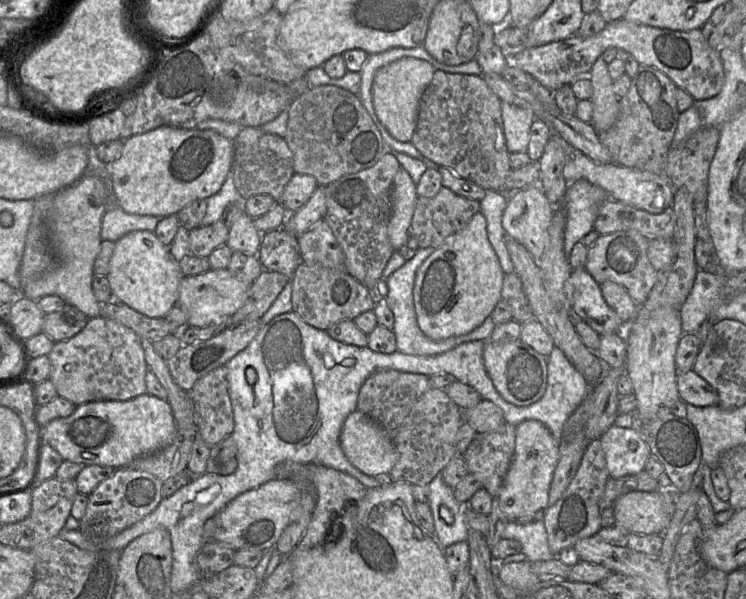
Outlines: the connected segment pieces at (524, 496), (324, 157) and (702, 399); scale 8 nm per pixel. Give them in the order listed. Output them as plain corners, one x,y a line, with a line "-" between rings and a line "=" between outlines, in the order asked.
528,419
516,427
514,456
500,488
500,509
509,522
527,524
543,518
549,505
549,490
559,460
559,444
540,421
=
334,85
310,88
287,108
286,141
293,154
296,174
313,176
319,186
375,165
391,149
354,93
=
693,369
677,376
680,399
697,407
716,406
719,402
717,391

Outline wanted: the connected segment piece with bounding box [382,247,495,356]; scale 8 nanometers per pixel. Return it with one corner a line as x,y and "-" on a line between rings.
427,247
419,248
415,256
406,261
398,251
395,251
390,257
385,266
382,278
383,281
383,297
394,315
393,333
396,337
397,350
403,354
418,355
418,356
433,356
444,353
455,348
465,342
474,340
488,341
492,335
495,324
491,316
487,317
483,323
469,332
461,336
453,336
444,340
435,341
428,338
419,328
417,323
413,290
415,277
418,268
421,264
434,252
436,248

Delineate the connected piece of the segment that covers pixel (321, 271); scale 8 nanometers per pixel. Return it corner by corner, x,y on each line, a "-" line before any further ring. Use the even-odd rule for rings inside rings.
302,263
291,277
292,307
305,323
327,331
342,320
354,320
360,314
374,310
376,296
345,269

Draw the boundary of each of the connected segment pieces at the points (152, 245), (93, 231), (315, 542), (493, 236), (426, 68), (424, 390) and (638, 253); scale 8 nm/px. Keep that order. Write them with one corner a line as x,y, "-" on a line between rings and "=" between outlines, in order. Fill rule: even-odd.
139,230
115,242
107,278
114,299
150,318
164,318
178,302
182,274
154,232
=
83,175
75,184
56,193
52,206
52,247
56,256
56,264
40,278
27,283
20,295
35,301
47,295
57,295
66,304
78,308
88,319
100,315
102,304
97,301
92,290
93,266
102,244
102,217
109,208
110,200
109,187
101,178
92,175
=
284,461
275,467
275,475
275,479
287,478
287,475
307,475
313,479
317,488
317,504
307,531
297,545
299,550
306,550
323,544
326,541
326,536
330,533
330,525
334,517
339,516
350,503
362,499
368,489
349,474
320,464
=
486,190
485,197
479,201
479,212
484,215
487,223
488,240
494,248
505,274
514,271
514,266
506,247
506,232
502,225
502,216
508,204
509,195
494,190
=
403,57
375,72
372,83
374,109
380,122
396,140
411,141
418,123
420,100
434,72
429,62
413,57
=
394,369
378,370
368,377
361,386
357,409
381,425
397,449
398,460
388,476
392,482
429,485
449,461
458,455
456,436
459,427
464,422
462,410
445,390
433,388
426,375
=
636,230
599,235
596,241
588,247
585,269
598,284
612,281
623,286
640,307
645,303
659,279
659,271
649,261
648,246
649,239

